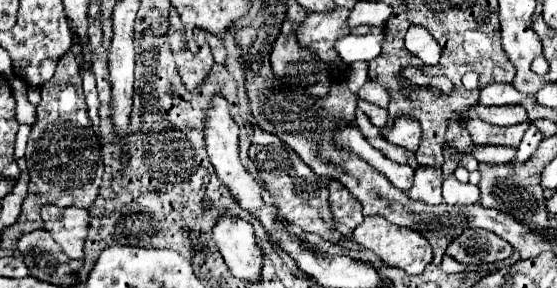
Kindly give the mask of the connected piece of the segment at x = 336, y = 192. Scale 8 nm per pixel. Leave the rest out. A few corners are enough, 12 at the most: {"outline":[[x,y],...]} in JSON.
{"outline":[[336,180],[328,182],[330,210],[340,234],[364,220],[362,204]]}

